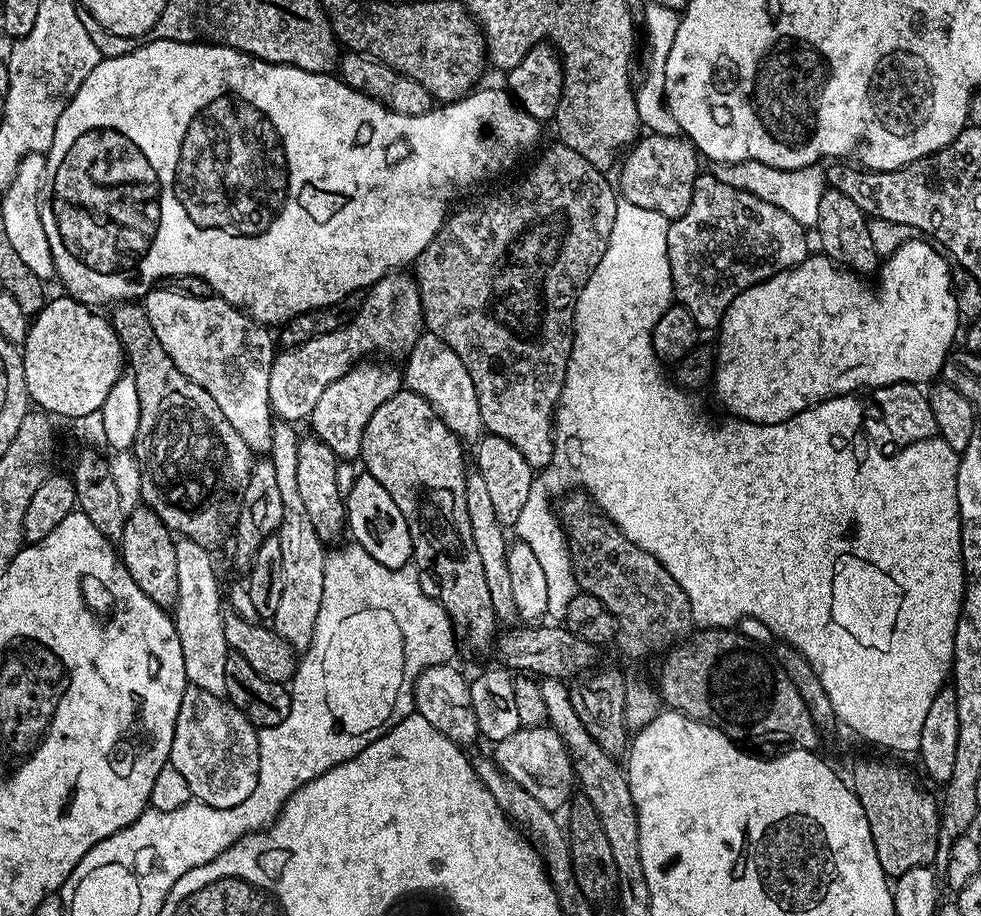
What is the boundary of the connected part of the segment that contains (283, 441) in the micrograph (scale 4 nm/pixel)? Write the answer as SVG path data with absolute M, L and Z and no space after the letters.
M277 419L272 426L272 450L270 459L274 466L274 474L278 474L278 490L282 493L282 522L279 537L282 546L282 595L280 595L278 610L270 621L271 627L285 640L293 653L303 654L312 645L314 626L318 622L318 610L322 606L322 578L324 577L324 557L326 555L325 541L318 538L314 530L314 522L310 522L310 514L306 514L306 506L302 506L302 497L298 495L298 432L295 432L289 421Z

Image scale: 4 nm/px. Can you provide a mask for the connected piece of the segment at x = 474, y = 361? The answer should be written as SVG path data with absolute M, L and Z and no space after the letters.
M553 142L537 158L536 165L521 180L516 180L509 188L504 188L501 192L492 192L489 196L484 196L481 200L466 205L465 208L458 209L459 207L457 207L445 219L444 225L437 230L430 246L426 246L424 253L414 262L416 285L420 287L420 301L424 307L425 329L431 335L442 338L442 342L446 342L446 346L450 346L450 350L454 350L454 354L458 354L458 358L462 358L462 366L466 366L466 370L470 374L470 382L474 382L474 390L478 394L478 406L485 429L491 435L506 438L506 442L518 446L518 450L522 450L522 458L526 458L526 462L530 462L533 470L544 470L551 462L551 456L554 452L556 403L560 401L560 391L564 385L568 359L572 353L576 298L580 295L580 289L584 287L584 283L596 271L598 262L604 253L604 245L608 243L610 238L610 230L614 226L618 192L613 181L611 184L604 176L607 175L601 169L586 162L586 158L582 158L582 154L570 150L570 146Z

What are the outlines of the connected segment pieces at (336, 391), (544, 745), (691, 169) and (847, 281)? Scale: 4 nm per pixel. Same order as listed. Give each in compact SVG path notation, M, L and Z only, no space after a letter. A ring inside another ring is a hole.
M367 364L352 368L342 378L330 382L330 386L322 390L322 398L318 398L318 406L314 406L310 417L311 431L337 458L359 457L362 434L366 422L370 422L370 414L402 388L402 376L397 369L395 372L392 368L375 368Z
M551 726L538 728L520 727L510 738L495 741L491 759L496 761L501 772L513 780L526 794L530 794L544 808L549 810L563 809L569 803L574 792L574 777L572 774L572 759L568 747Z
M644 134L627 149L623 160L619 165L621 168L618 192L627 203L642 206L642 210L654 210L669 222L686 214L698 175L696 169L698 153L692 147L691 140L680 134L674 136ZM623 160L624 165L622 165Z
M913 238L907 240L898 250L894 250L892 255L879 265L879 276L880 285L877 286L876 292L871 292L870 289L864 288L863 282L860 281L863 279L859 275L839 267L823 254L809 255L808 259L803 260L798 266L787 268L777 276L772 276L760 284L742 290L742 294L738 294L738 298L734 298L734 302L730 302L726 314L718 325L720 344L718 343L716 348L714 389L716 388L717 398L724 403L724 408L728 411L725 413L731 414L737 420L749 420L755 424L777 424L786 422L794 414L805 412L807 408L822 400L859 393L859 388L875 390L884 388L887 384L920 386L923 385L923 380L935 381L941 375L945 360L953 351L952 339L956 336L956 323L961 323L962 320L961 314L956 308L956 294L949 261L927 239Z

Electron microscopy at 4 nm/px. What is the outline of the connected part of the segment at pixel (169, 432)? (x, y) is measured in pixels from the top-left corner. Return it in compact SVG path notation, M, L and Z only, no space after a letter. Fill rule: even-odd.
M143 303L115 305L110 323L124 347L127 367L138 386L140 421L134 451L142 470L140 499L174 534L212 546L224 527L229 527L230 517L240 503L252 473L254 453L242 442L242 434L226 422L218 402L170 362L170 354L162 350ZM188 492L192 492L192 500L184 501Z

